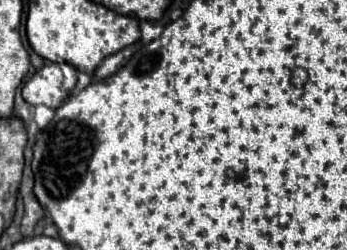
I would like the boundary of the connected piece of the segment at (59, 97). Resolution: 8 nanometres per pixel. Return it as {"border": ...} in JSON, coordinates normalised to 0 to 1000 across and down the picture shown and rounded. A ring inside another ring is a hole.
{"border":[[[130,244],[124,276],[66,340],[66,396],[84,420],[135,420],[164,436],[193,404],[219,332],[222,280],[210,264]]]}

